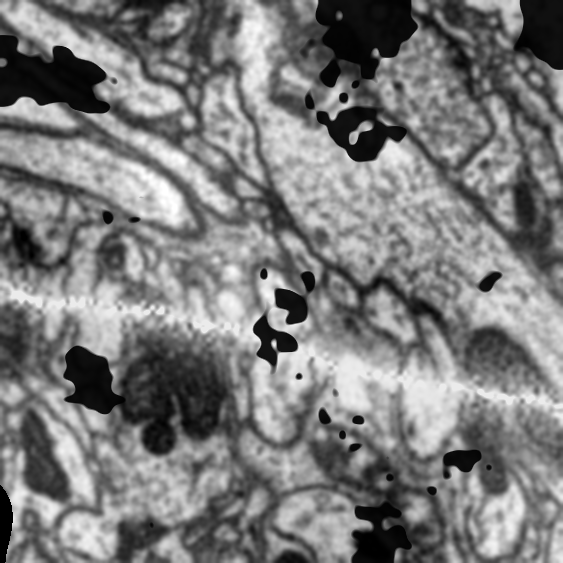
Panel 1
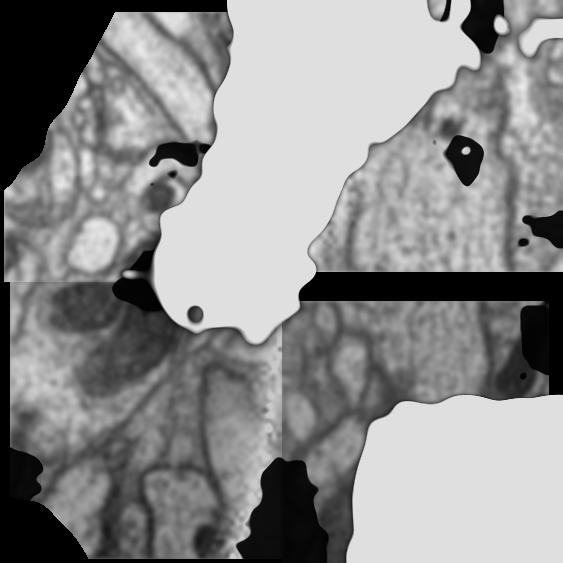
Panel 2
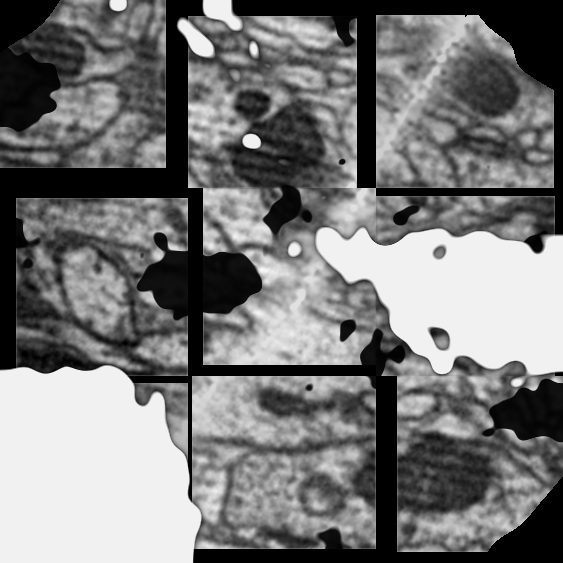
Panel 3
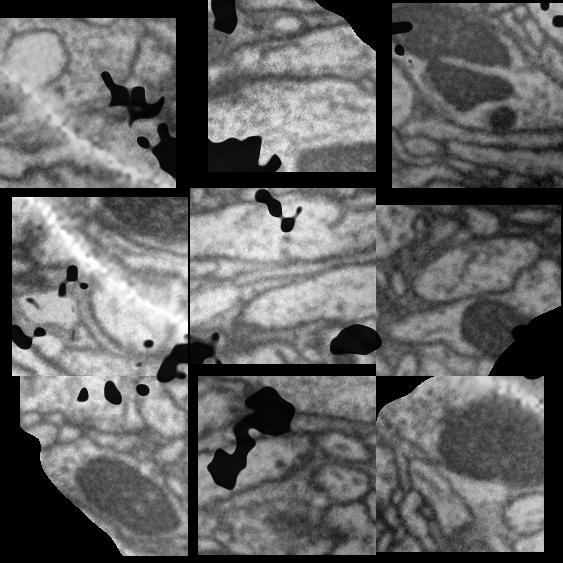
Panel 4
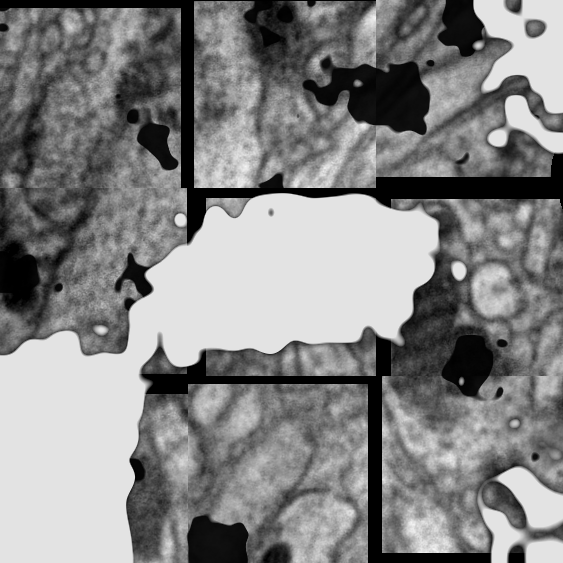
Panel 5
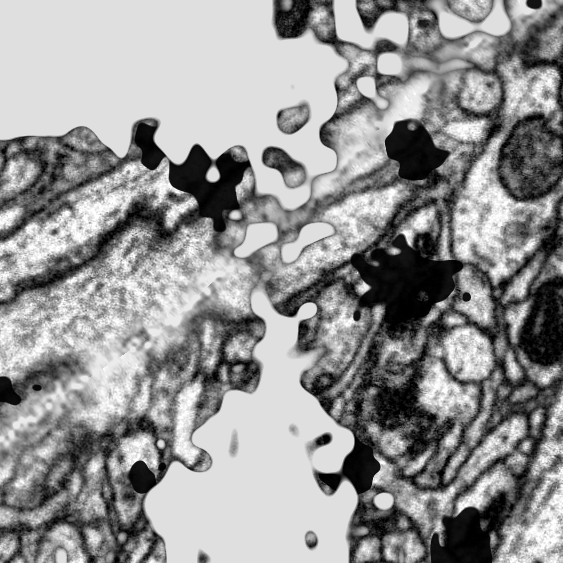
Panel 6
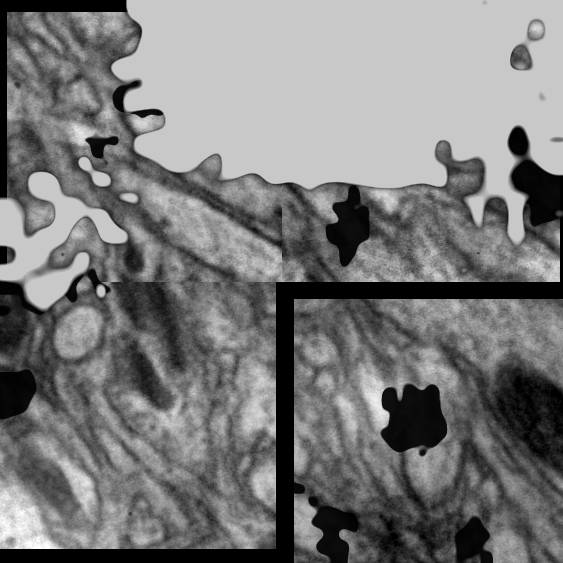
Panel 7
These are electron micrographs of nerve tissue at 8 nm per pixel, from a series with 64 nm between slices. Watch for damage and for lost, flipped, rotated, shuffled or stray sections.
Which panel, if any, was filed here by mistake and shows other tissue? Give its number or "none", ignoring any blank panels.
none

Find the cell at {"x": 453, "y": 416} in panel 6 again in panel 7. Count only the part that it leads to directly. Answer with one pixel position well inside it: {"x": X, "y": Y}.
{"x": 99, "y": 368}

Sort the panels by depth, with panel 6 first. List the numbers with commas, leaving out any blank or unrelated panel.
6, 7, 4, 3, 1, 5, 2

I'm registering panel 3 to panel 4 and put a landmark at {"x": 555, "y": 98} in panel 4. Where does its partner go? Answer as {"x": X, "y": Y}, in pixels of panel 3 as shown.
{"x": 199, "y": 121}

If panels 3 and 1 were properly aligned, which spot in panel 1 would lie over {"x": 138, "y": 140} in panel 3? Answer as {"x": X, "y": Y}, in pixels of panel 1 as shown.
{"x": 288, "y": 456}

